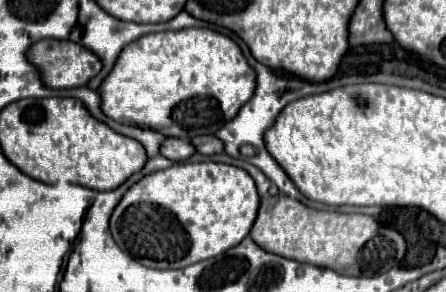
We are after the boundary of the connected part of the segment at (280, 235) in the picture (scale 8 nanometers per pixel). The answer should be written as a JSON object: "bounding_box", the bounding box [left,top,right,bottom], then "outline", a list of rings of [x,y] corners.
{"bounding_box":[251,194,405,276],"outline":[[[283,194],[261,198],[251,238],[271,254],[331,268],[345,276],[377,276],[395,268],[405,256],[403,236],[393,228],[377,224],[375,218],[307,208]]]}

